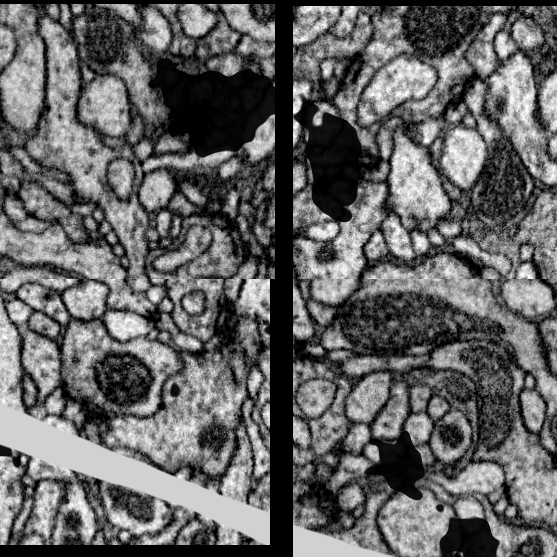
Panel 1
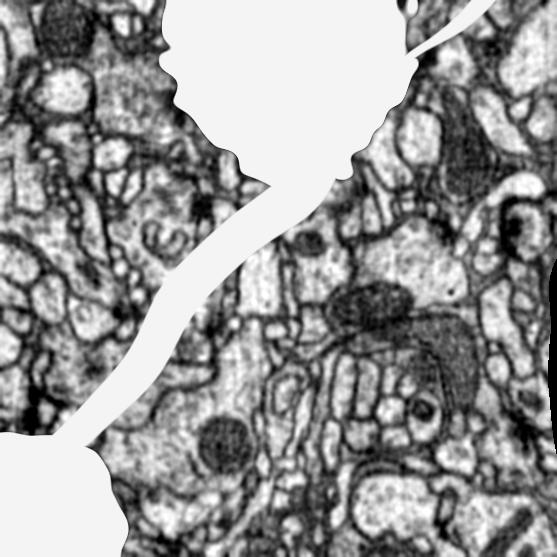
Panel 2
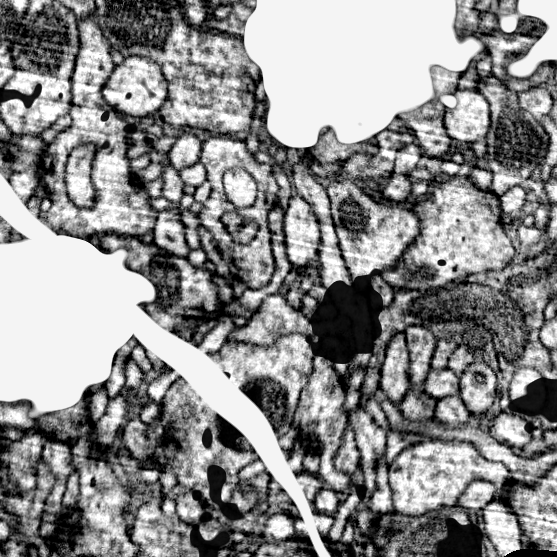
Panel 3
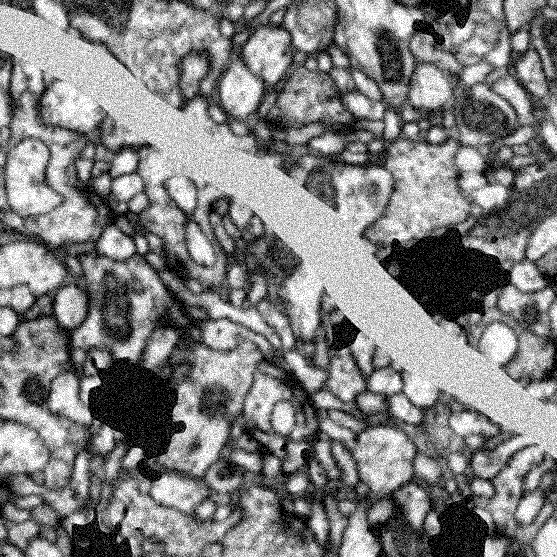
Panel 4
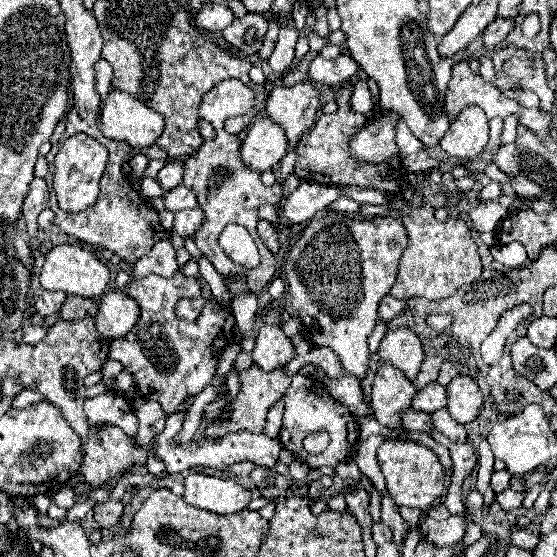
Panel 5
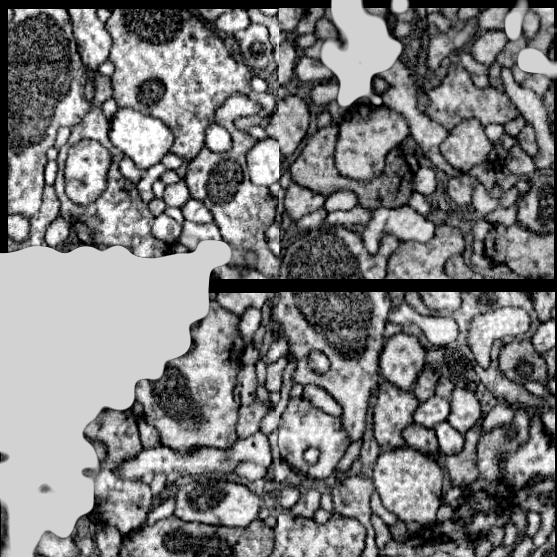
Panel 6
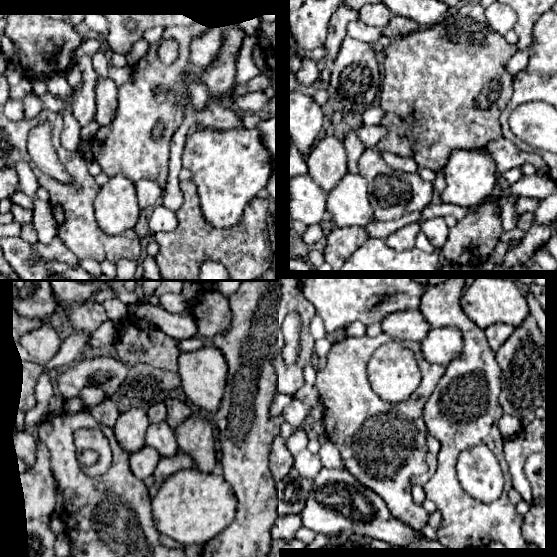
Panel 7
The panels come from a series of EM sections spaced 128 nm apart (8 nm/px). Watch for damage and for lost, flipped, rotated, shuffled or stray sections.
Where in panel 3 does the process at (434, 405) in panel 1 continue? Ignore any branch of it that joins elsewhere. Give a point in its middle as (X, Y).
(460, 361)

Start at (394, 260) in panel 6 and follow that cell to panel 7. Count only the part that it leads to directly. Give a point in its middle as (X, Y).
(210, 309)

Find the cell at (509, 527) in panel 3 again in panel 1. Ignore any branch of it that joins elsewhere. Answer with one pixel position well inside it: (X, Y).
(416, 526)

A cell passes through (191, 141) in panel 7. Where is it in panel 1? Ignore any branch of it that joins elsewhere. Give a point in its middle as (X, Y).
(398, 238)

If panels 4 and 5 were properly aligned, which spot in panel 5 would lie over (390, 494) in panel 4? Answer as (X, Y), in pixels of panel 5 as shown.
(420, 518)

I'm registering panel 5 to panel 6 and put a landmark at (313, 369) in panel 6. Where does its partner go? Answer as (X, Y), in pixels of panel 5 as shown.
(315, 356)

